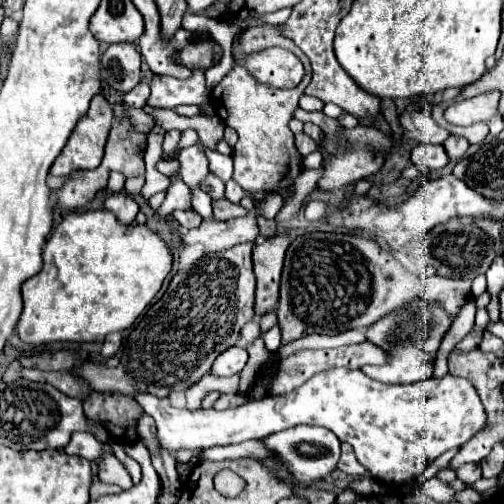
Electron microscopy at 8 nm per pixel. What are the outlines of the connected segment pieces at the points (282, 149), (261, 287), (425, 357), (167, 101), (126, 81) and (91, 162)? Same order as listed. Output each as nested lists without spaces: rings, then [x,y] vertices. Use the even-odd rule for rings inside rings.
[[[259,26],[259,28],[249,28],[241,32],[239,38],[239,54],[233,54],[233,68],[223,80],[211,90],[211,100],[221,106],[233,106],[233,114],[217,114],[227,126],[231,126],[238,134],[238,141],[233,148],[233,160],[235,160],[235,174],[233,180],[247,192],[259,192],[259,190],[277,190],[283,186],[285,178],[291,174],[291,186],[297,178],[297,174],[303,170],[303,158],[297,152],[293,144],[293,132],[289,130],[289,120],[293,118],[293,110],[299,106],[299,96],[303,94],[305,86],[311,82],[311,64],[305,58],[305,54],[293,46],[287,38],[281,38],[277,34],[277,26]],[[271,46],[281,46],[281,48],[291,50],[299,57],[305,66],[305,78],[301,80],[299,86],[291,90],[279,90],[265,86],[257,82],[251,72],[243,66],[241,58],[261,52]]]
[[[283,236],[271,238],[263,244],[255,244],[253,248],[253,272],[257,278],[255,320],[259,320],[265,312],[275,310],[277,306],[285,250],[287,250],[287,238]]]
[[[427,296],[417,298],[413,304],[405,304],[403,308],[399,308],[399,312],[397,310],[389,312],[387,316],[383,316],[365,330],[367,342],[373,342],[381,350],[389,352],[389,362],[383,366],[363,366],[363,372],[369,378],[385,384],[409,384],[433,376],[435,354],[453,320],[455,316],[447,314],[437,302],[431,302]]]
[[[191,68],[191,78],[177,80],[166,75],[155,75],[149,97],[149,105],[155,108],[175,108],[179,104],[201,104],[209,100],[209,90],[205,86],[205,72],[201,68]]]
[[[117,44],[109,46],[101,58],[101,78],[109,84],[109,88],[119,92],[133,90],[141,80],[141,54],[135,50],[135,44]]]
[[[101,94],[93,96],[87,114],[79,118],[79,122],[73,128],[73,134],[69,136],[65,148],[61,150],[61,154],[53,162],[51,174],[53,176],[69,176],[75,170],[93,170],[93,168],[97,168],[101,164],[103,152],[105,152],[105,142],[107,142],[107,136],[109,136],[109,130],[111,130],[111,120],[113,120],[113,110],[109,106],[109,102]]]

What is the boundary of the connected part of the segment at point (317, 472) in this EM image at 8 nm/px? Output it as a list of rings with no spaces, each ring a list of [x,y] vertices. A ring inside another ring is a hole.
[[[297,426],[293,430],[283,430],[267,440],[263,440],[271,450],[277,452],[277,456],[289,456],[289,472],[297,482],[313,484],[323,480],[329,472],[335,470],[339,460],[339,438],[321,426]]]

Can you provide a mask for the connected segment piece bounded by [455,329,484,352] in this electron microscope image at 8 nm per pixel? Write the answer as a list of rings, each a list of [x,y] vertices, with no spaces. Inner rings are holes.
[[[472,329],[466,337],[455,346],[456,350],[462,352],[471,351],[479,346],[482,340],[484,331],[478,331],[478,329]]]

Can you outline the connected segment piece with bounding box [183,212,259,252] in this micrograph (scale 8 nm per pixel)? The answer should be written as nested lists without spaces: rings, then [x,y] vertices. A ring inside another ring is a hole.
[[[249,212],[243,218],[231,218],[225,222],[207,218],[207,222],[209,224],[201,224],[199,228],[183,234],[183,242],[185,244],[203,242],[207,246],[207,252],[221,252],[243,242],[255,242],[259,236],[257,216],[253,212]]]

